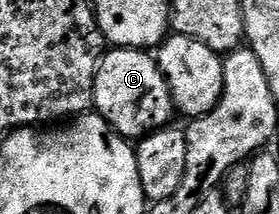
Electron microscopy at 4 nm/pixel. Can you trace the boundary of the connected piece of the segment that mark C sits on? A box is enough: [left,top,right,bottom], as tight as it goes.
[94,48,177,140]

